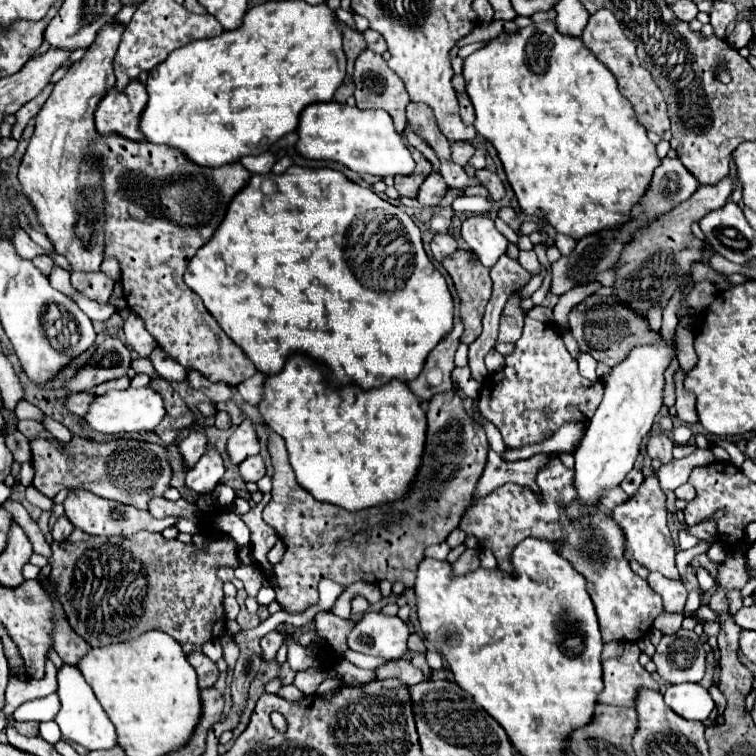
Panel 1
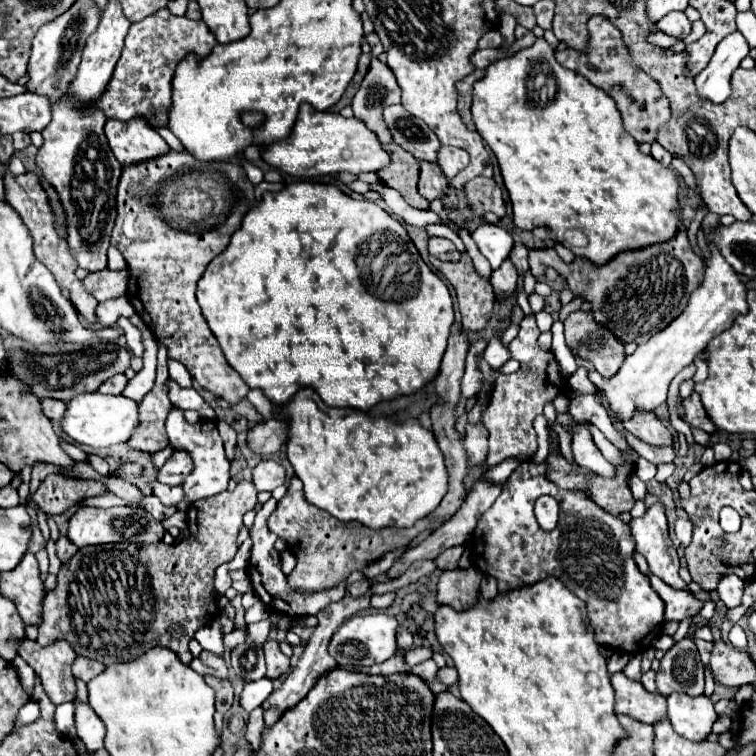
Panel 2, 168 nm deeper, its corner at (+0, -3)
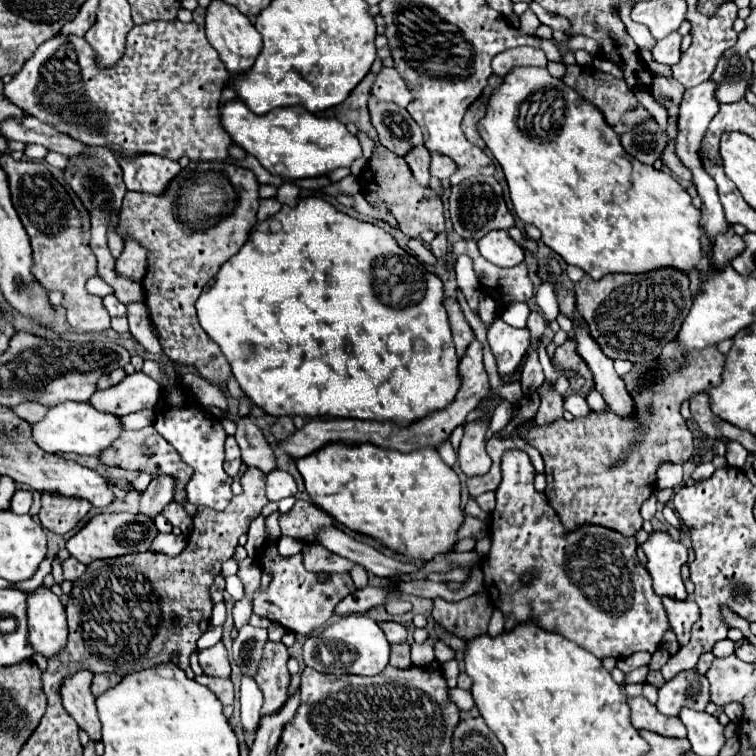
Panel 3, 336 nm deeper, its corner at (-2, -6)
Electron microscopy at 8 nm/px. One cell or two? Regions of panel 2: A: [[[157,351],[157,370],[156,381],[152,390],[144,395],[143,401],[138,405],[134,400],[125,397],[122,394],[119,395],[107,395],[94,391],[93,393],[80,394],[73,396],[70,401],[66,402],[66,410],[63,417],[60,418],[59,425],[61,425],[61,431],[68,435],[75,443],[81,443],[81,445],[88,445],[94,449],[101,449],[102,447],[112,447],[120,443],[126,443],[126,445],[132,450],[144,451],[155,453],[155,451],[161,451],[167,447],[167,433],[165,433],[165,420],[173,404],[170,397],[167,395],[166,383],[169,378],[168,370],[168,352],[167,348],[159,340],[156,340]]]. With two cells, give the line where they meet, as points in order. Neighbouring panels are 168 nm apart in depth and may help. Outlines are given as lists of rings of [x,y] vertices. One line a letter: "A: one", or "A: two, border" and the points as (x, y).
A: two, border (139, 405), (138, 422), (126, 442)

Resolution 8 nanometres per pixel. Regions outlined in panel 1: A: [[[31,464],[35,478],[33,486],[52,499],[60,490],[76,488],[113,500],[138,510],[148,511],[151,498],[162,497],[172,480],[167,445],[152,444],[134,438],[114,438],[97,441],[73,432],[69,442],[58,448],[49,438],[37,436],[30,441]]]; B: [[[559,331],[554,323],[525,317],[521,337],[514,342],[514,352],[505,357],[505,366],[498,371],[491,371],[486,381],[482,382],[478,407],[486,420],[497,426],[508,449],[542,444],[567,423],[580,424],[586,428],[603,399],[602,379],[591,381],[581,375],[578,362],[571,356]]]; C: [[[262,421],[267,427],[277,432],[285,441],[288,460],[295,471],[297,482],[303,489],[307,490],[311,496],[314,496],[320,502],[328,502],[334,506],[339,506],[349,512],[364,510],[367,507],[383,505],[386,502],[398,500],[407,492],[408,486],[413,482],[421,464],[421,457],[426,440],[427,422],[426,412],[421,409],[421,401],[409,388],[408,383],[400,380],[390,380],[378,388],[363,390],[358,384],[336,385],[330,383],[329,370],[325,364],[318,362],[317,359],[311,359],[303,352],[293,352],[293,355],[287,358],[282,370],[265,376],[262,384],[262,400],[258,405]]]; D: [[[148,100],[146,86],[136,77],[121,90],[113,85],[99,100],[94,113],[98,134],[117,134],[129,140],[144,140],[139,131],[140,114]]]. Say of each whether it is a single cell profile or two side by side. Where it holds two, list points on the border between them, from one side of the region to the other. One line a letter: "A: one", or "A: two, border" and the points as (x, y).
A: one
B: one
C: one
D: one

